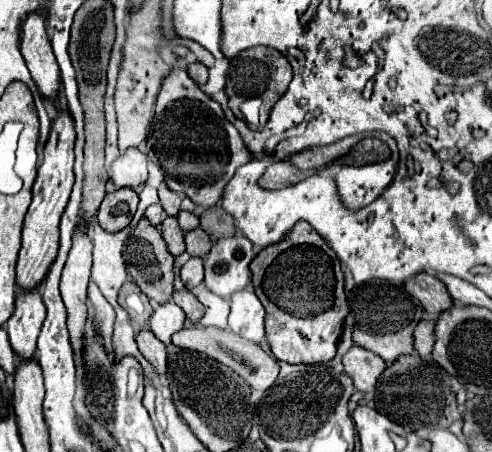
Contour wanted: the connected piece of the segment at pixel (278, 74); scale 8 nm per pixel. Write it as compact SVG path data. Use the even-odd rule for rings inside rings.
M256 46L256 48L248 48L248 50L242 50L240 54L236 54L232 60L230 60L230 70L226 74L226 94L228 94L228 106L230 110L240 116L240 110L238 106L248 100L248 98L262 98L262 106L260 106L260 128L268 122L268 116L270 116L270 110L272 106L278 102L278 98L286 92L288 84L290 84L290 78L292 78L292 68L288 64L288 60L284 60L284 56L272 48L266 48L266 46ZM256 58L262 58L262 60L256 60ZM264 58L278 58L278 60L264 60ZM270 64L276 68L274 74L270 74Z

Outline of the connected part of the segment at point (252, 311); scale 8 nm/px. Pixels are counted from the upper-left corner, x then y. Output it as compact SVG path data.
M248 284L246 290L234 292L230 298L230 330L256 344L264 340L264 306Z

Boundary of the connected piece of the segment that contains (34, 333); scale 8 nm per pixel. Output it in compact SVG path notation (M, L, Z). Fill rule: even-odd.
M38 290L16 296L16 310L6 324L6 332L12 350L20 360L34 360L36 338L40 334L44 318L46 318L46 308L42 304Z

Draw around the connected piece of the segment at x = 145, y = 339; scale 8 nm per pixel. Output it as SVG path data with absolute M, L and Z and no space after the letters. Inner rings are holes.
M140 330L136 334L136 342L138 342L138 350L142 352L142 356L158 372L164 372L166 370L166 346L156 336L152 336L150 330Z

